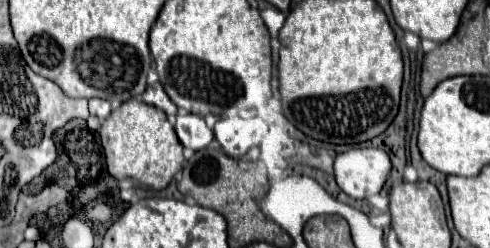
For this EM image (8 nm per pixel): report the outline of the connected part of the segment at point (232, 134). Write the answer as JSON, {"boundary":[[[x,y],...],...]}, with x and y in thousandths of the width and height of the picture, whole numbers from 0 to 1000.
{"boundary":[[[457,472],[441,496],[437,544],[453,585],[465,633],[490,641],[506,617],[510,593],[527,585],[539,536],[539,496],[531,480],[494,480],[494,472]]]}

